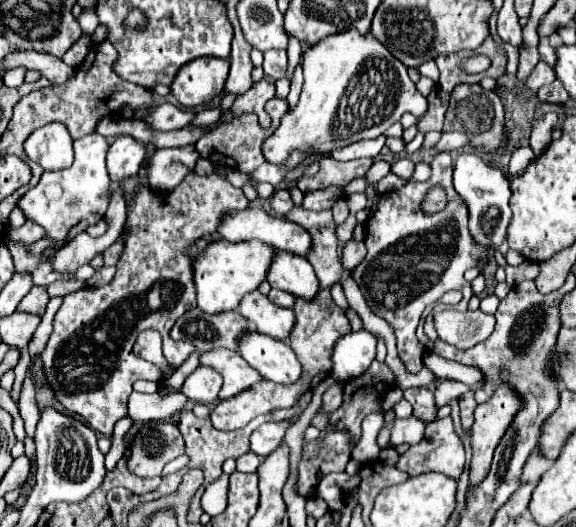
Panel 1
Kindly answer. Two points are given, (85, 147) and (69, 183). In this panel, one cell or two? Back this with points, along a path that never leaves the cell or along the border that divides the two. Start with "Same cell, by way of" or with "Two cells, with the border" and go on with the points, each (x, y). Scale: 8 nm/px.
Same cell, by way of (77, 165)

